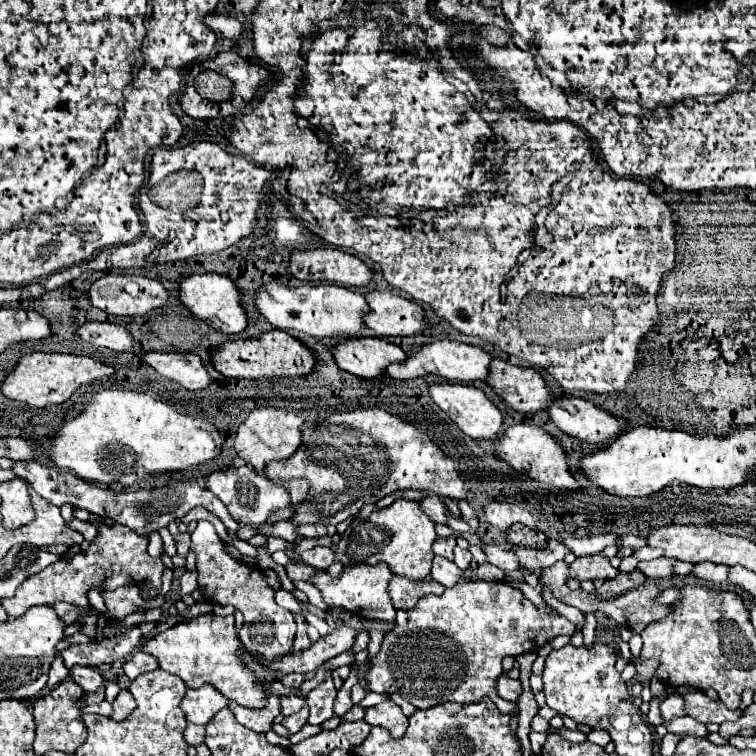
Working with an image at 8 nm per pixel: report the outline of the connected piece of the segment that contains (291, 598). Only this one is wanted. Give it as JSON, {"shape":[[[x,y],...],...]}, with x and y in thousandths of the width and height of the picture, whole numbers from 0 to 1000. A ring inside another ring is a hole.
{"shape":[[[369,779],[369,782],[364,784],[364,795],[366,795],[366,800],[382,806],[385,811],[396,811],[396,813],[401,813],[398,800],[396,800],[396,795],[393,795],[393,790],[390,790],[388,784],[382,784],[382,782],[377,782],[377,779]]]}

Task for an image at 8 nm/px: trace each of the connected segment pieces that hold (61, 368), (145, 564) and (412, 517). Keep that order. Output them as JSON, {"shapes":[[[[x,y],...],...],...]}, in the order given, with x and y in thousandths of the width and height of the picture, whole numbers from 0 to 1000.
{"shapes":[[[[41,467],[25,475],[20,491],[7,501],[4,520],[12,528],[38,533],[44,538],[62,538],[70,533],[89,530],[107,509],[120,507],[134,499],[149,499],[155,491],[147,483],[136,483],[120,472],[110,470],[83,470],[83,467]]],[[[128,689],[131,708],[126,716],[120,716],[120,724],[110,734],[99,734],[91,745],[70,745],[62,753],[36,763],[20,782],[15,792],[1,792],[4,806],[15,816],[30,813],[44,800],[67,800],[75,795],[89,795],[104,803],[118,803],[115,782],[128,776],[134,782],[155,779],[160,774],[189,774],[187,790],[200,792],[210,784],[213,776],[213,758],[216,745],[213,739],[202,739],[194,734],[194,713],[181,708],[179,702],[171,702],[165,694],[149,694],[142,697],[139,692]]],[[[525,660],[515,671],[493,676],[485,689],[472,689],[472,702],[462,705],[462,718],[454,731],[459,742],[454,747],[456,750],[472,745],[499,747],[507,742],[515,747],[520,761],[541,763],[549,769],[562,766],[570,755],[570,742],[573,742],[570,718],[578,710],[573,697],[575,697],[573,689],[562,679],[557,679],[552,663]]]]}

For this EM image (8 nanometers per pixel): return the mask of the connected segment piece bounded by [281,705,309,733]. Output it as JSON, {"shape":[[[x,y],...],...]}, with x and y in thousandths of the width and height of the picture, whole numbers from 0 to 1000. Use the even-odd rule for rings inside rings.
{"shape":[[[403,933],[396,943],[390,946],[382,946],[382,948],[374,948],[374,959],[382,964],[382,970],[393,970],[403,956],[406,956],[406,946],[409,946],[409,935]]]}

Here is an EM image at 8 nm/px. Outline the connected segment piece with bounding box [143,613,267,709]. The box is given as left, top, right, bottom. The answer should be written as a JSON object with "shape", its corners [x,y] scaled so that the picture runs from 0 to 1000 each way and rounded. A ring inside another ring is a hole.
{"shape":[[[282,811],[261,816],[261,819],[245,819],[221,835],[205,840],[197,845],[189,856],[197,866],[208,869],[210,882],[239,896],[247,909],[266,909],[269,903],[279,903],[292,919],[300,925],[313,927],[321,935],[348,935],[351,933],[351,914],[345,906],[340,906],[340,898],[348,901],[348,896],[340,896],[332,885],[321,880],[321,872],[316,869],[316,845],[311,835],[308,816],[287,816]]]}

